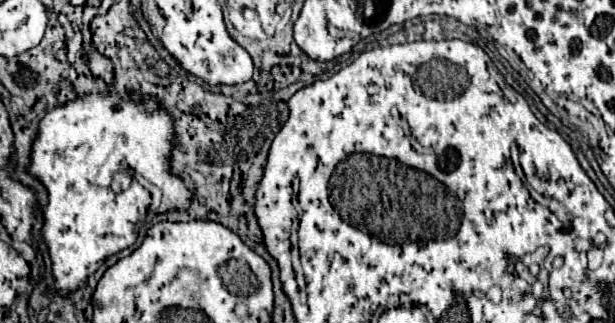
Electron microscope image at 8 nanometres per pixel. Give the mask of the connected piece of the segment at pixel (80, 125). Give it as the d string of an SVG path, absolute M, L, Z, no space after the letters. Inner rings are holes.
M111 92L89 94L65 104L63 108L53 108L53 112L47 112L41 120L39 136L33 142L31 152L31 174L37 176L49 192L49 204L43 210L45 224L41 234L53 260L53 288L61 292L61 296L79 288L107 256L131 246L137 240L139 228L147 222L147 216L155 216L169 208L189 206L189 190L169 172L169 148L173 148L173 120L169 120L165 108L157 106L151 96L143 96L141 100L121 100ZM115 172L129 172L133 176L131 188L121 194L111 190L111 178ZM141 182L161 188L161 206L155 212L151 212L151 194Z

